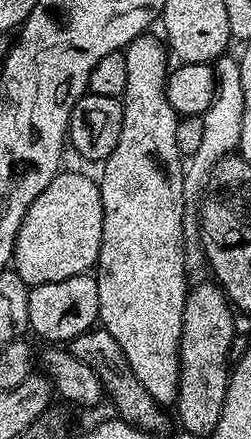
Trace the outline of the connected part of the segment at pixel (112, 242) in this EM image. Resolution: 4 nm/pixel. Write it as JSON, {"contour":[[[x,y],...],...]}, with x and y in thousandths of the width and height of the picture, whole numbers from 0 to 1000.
{"contour":[[[590,73],[562,77],[494,114],[494,125],[502,128],[502,200],[486,216],[494,235],[486,310],[470,310],[470,328],[454,337],[454,346],[438,346],[438,355],[406,371],[402,387],[414,390],[390,396],[390,421],[398,444],[406,446],[406,483],[414,490],[406,492],[406,565],[390,574],[390,592],[375,608],[375,631],[390,647],[394,740],[422,756],[438,756],[438,765],[454,765],[454,774],[470,774],[470,786],[486,793],[486,802],[502,802],[502,820],[518,829],[518,847],[534,847],[534,856],[550,856],[566,884],[582,884],[582,893],[598,893],[598,902],[614,902],[625,920],[669,929],[697,918],[717,891],[717,768],[725,765],[733,695],[749,681],[757,658],[757,642],[733,636],[733,604],[741,604],[733,583],[733,490],[741,485],[741,472],[733,472],[733,458],[741,458],[733,399],[741,394],[741,378],[725,367],[725,353],[709,337],[709,262],[697,246],[677,237],[661,203],[677,166],[677,148],[669,150],[677,123],[661,112],[657,98],[633,84],[625,84],[629,89],[602,87],[598,80],[602,75]]]}

